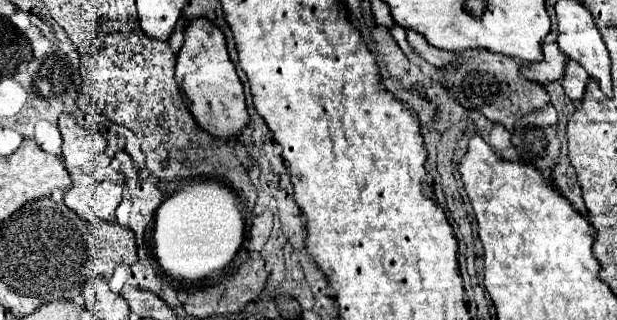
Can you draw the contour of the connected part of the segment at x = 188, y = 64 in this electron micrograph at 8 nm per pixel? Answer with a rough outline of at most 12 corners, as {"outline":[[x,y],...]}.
{"outline":[[192,19],[176,83],[196,123],[230,139],[248,123],[224,33]]}

